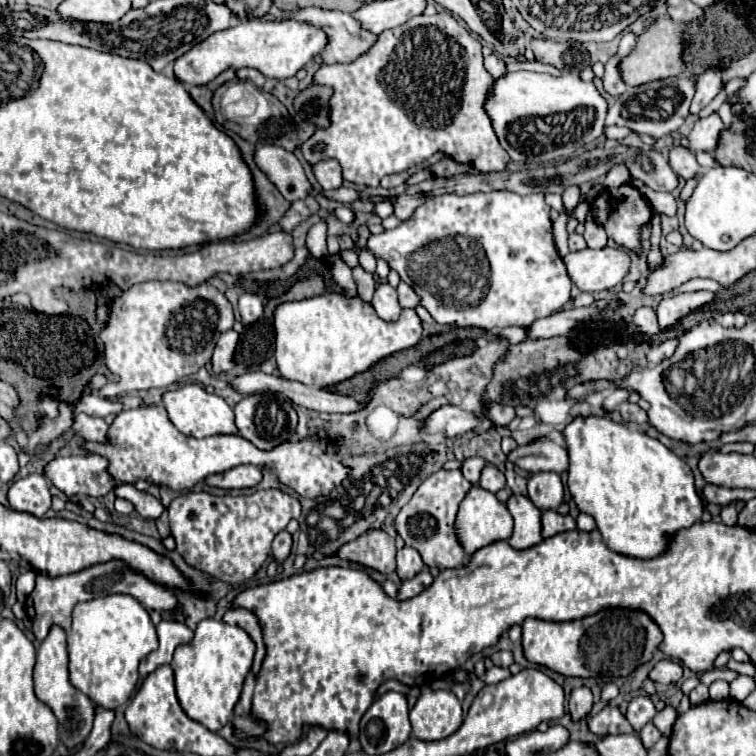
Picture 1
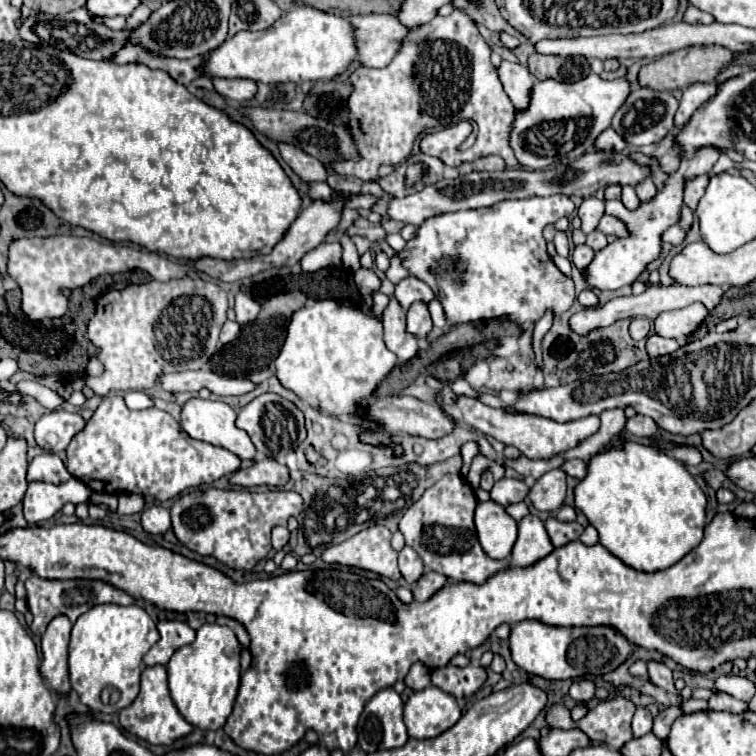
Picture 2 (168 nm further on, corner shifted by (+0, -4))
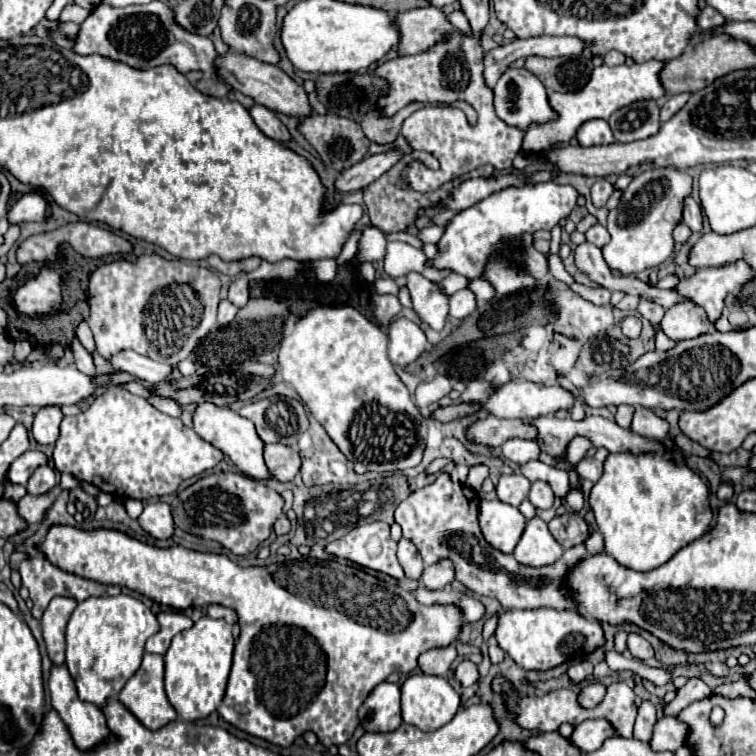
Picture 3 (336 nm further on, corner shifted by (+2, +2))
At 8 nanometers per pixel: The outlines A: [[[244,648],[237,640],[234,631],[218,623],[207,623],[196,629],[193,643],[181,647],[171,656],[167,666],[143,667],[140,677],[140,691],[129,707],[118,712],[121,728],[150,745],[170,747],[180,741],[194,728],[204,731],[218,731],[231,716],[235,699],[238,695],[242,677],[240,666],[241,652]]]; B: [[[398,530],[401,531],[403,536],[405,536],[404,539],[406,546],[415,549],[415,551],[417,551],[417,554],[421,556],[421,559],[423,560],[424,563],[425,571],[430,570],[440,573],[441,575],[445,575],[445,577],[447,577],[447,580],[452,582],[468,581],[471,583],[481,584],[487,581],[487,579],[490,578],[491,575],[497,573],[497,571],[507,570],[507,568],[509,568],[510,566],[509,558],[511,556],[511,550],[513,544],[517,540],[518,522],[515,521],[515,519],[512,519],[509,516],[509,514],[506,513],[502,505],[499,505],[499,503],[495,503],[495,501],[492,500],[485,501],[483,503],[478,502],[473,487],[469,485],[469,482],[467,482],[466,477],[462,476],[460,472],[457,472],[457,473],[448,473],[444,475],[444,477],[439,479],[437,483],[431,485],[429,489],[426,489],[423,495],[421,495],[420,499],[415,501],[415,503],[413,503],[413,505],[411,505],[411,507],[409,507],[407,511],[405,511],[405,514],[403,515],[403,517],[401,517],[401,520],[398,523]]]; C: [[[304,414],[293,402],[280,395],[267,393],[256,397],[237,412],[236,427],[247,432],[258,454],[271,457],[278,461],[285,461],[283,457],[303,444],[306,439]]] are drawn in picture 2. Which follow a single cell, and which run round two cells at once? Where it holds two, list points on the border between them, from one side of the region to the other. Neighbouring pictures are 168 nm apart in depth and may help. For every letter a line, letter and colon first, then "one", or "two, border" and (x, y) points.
A: two, border (166, 666), (168, 689), (172, 702), (178, 712), (193, 728)
B: two, border (477, 501), (473, 511), (476, 539), (482, 550), (491, 558), (508, 559)
C: one

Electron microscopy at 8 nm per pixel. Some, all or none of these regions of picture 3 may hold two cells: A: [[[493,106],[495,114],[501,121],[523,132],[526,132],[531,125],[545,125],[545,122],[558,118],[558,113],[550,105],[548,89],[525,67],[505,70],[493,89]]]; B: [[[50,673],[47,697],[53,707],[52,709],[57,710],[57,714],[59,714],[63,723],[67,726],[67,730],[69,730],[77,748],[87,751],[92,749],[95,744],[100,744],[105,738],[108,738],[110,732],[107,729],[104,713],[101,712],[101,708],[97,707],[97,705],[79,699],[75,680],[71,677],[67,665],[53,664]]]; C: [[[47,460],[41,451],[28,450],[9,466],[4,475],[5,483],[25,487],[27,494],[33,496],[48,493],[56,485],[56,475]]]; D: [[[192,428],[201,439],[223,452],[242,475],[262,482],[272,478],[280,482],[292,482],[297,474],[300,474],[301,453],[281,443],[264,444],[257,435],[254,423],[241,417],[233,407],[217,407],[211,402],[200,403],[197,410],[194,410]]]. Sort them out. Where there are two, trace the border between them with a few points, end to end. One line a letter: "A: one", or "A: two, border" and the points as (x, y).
A: one
B: one
C: two, border (47, 465), (41, 464), (27, 479), (25, 486)
D: two, border (264, 444), (263, 458), (272, 477)

